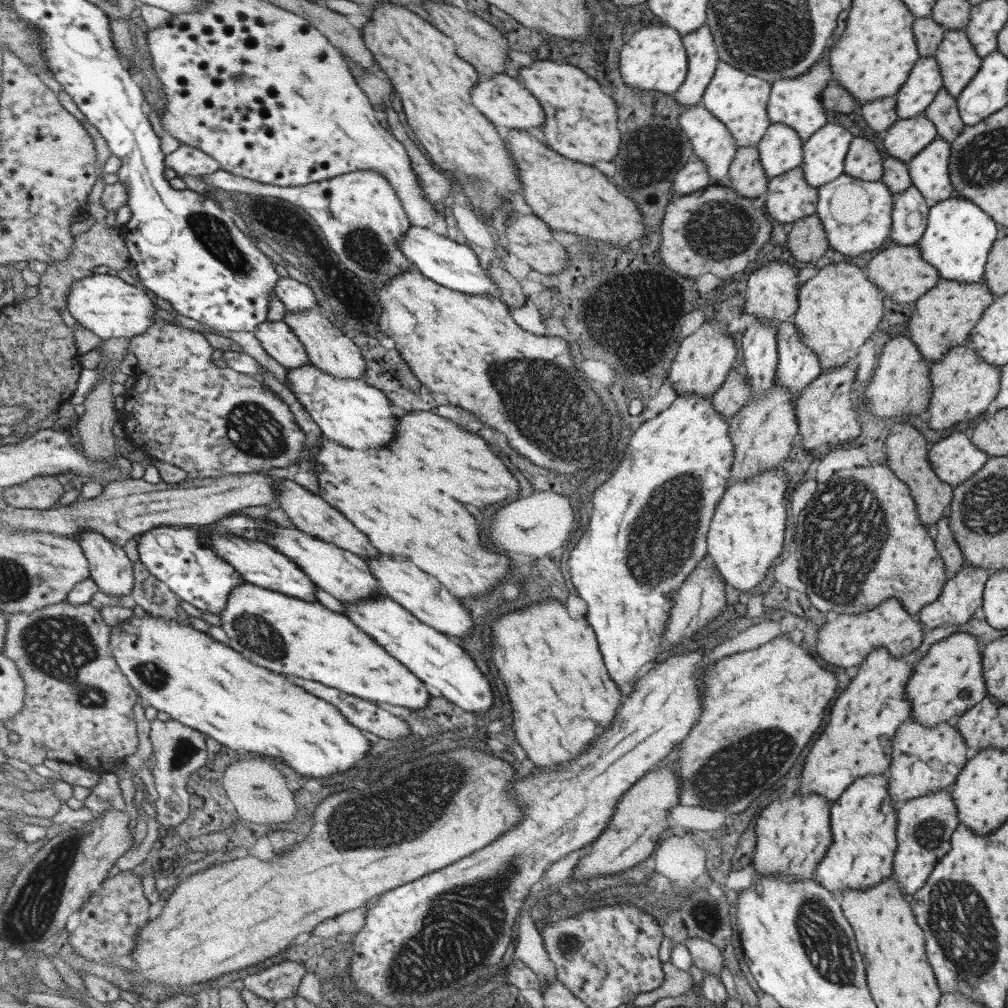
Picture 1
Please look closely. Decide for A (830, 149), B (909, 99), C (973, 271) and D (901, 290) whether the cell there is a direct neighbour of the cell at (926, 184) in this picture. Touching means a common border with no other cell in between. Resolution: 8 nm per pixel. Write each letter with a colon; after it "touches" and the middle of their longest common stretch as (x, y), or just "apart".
A: apart
B: apart
C: touches (941, 199)
D: apart

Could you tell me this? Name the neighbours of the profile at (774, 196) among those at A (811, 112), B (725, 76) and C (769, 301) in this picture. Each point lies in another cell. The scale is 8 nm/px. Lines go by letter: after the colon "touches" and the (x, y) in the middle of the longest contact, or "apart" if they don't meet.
A: apart
B: apart
C: apart

